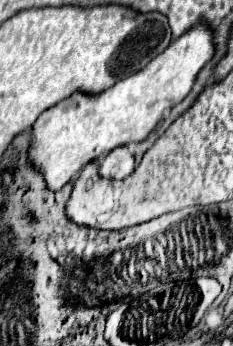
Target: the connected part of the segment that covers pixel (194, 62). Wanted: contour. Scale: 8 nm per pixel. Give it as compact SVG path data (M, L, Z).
M198 25L190 29L184 37L174 41L166 51L156 55L156 59L152 59L152 63L148 63L148 67L144 67L138 75L126 77L124 81L116 83L116 87L110 87L108 91L102 91L100 95L94 95L94 97L92 95L72 95L72 99L64 99L64 103L58 103L56 107L44 111L32 127L28 163L44 177L46 187L50 191L60 191L84 165L98 161L104 153L110 153L116 147L144 141L148 133L160 121L162 111L174 107L190 93L198 71L212 59L212 53L214 53L212 39L214 39L212 29L208 25Z

